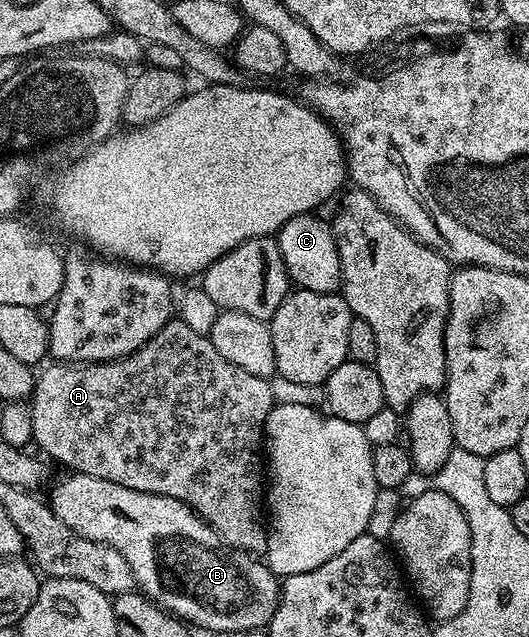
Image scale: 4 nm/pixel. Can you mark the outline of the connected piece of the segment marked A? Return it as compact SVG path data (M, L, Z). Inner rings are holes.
M177 317L171 318L170 322L164 325L164 329L160 329L160 333L152 337L152 341L148 341L143 347L136 349L136 353L125 355L122 359L113 359L107 363L55 362L50 366L54 367L48 368L36 379L36 447L38 443L37 450L43 456L63 463L66 469L77 469L85 475L100 477L104 481L112 481L128 489L176 497L188 504L204 522L210 524L227 547L243 553L265 552L268 523L264 518L264 432L266 418L275 404L270 379L252 377L252 373L244 373L244 369L224 361L224 357L216 353L216 345L212 345L209 335L195 333Z

